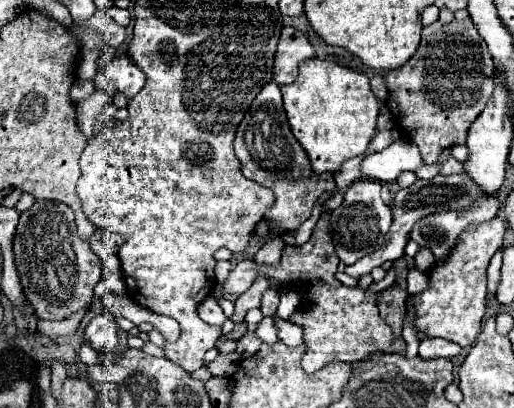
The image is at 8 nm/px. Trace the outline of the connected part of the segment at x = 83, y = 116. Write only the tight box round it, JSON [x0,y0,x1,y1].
[77,89,109,139]

